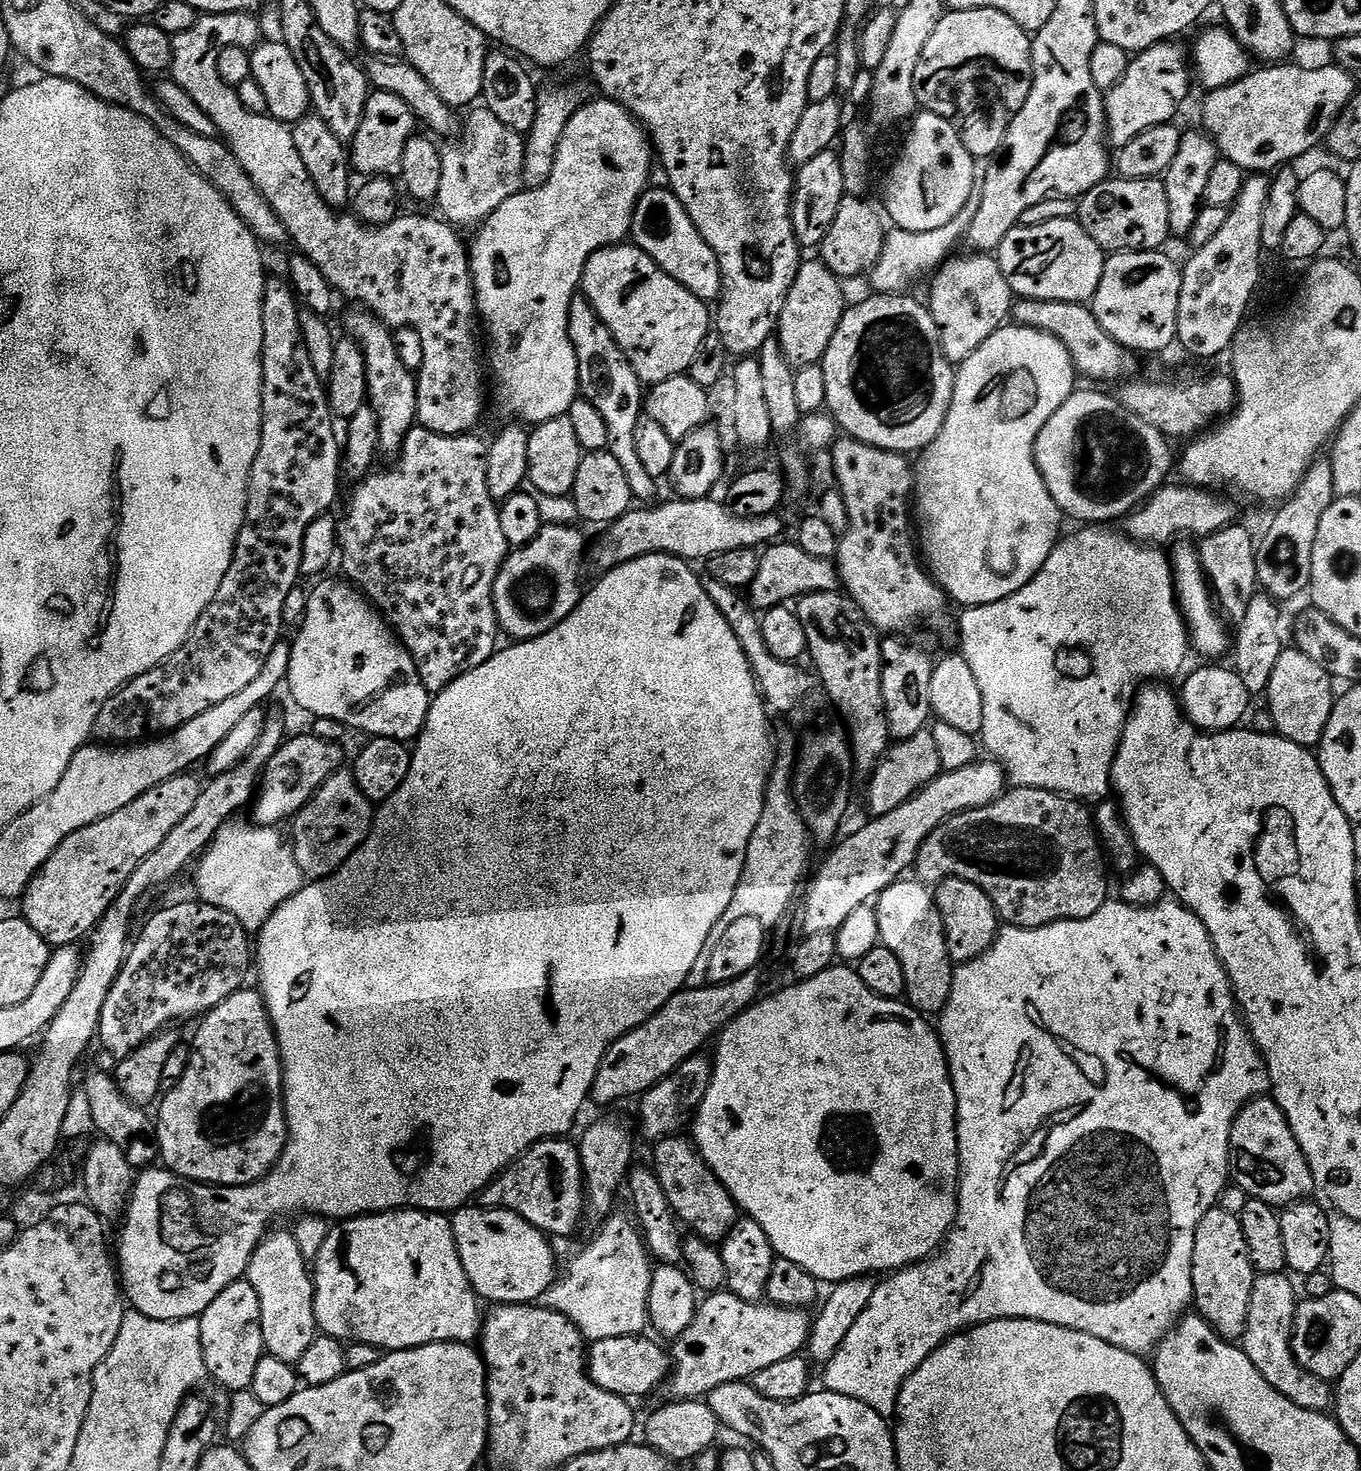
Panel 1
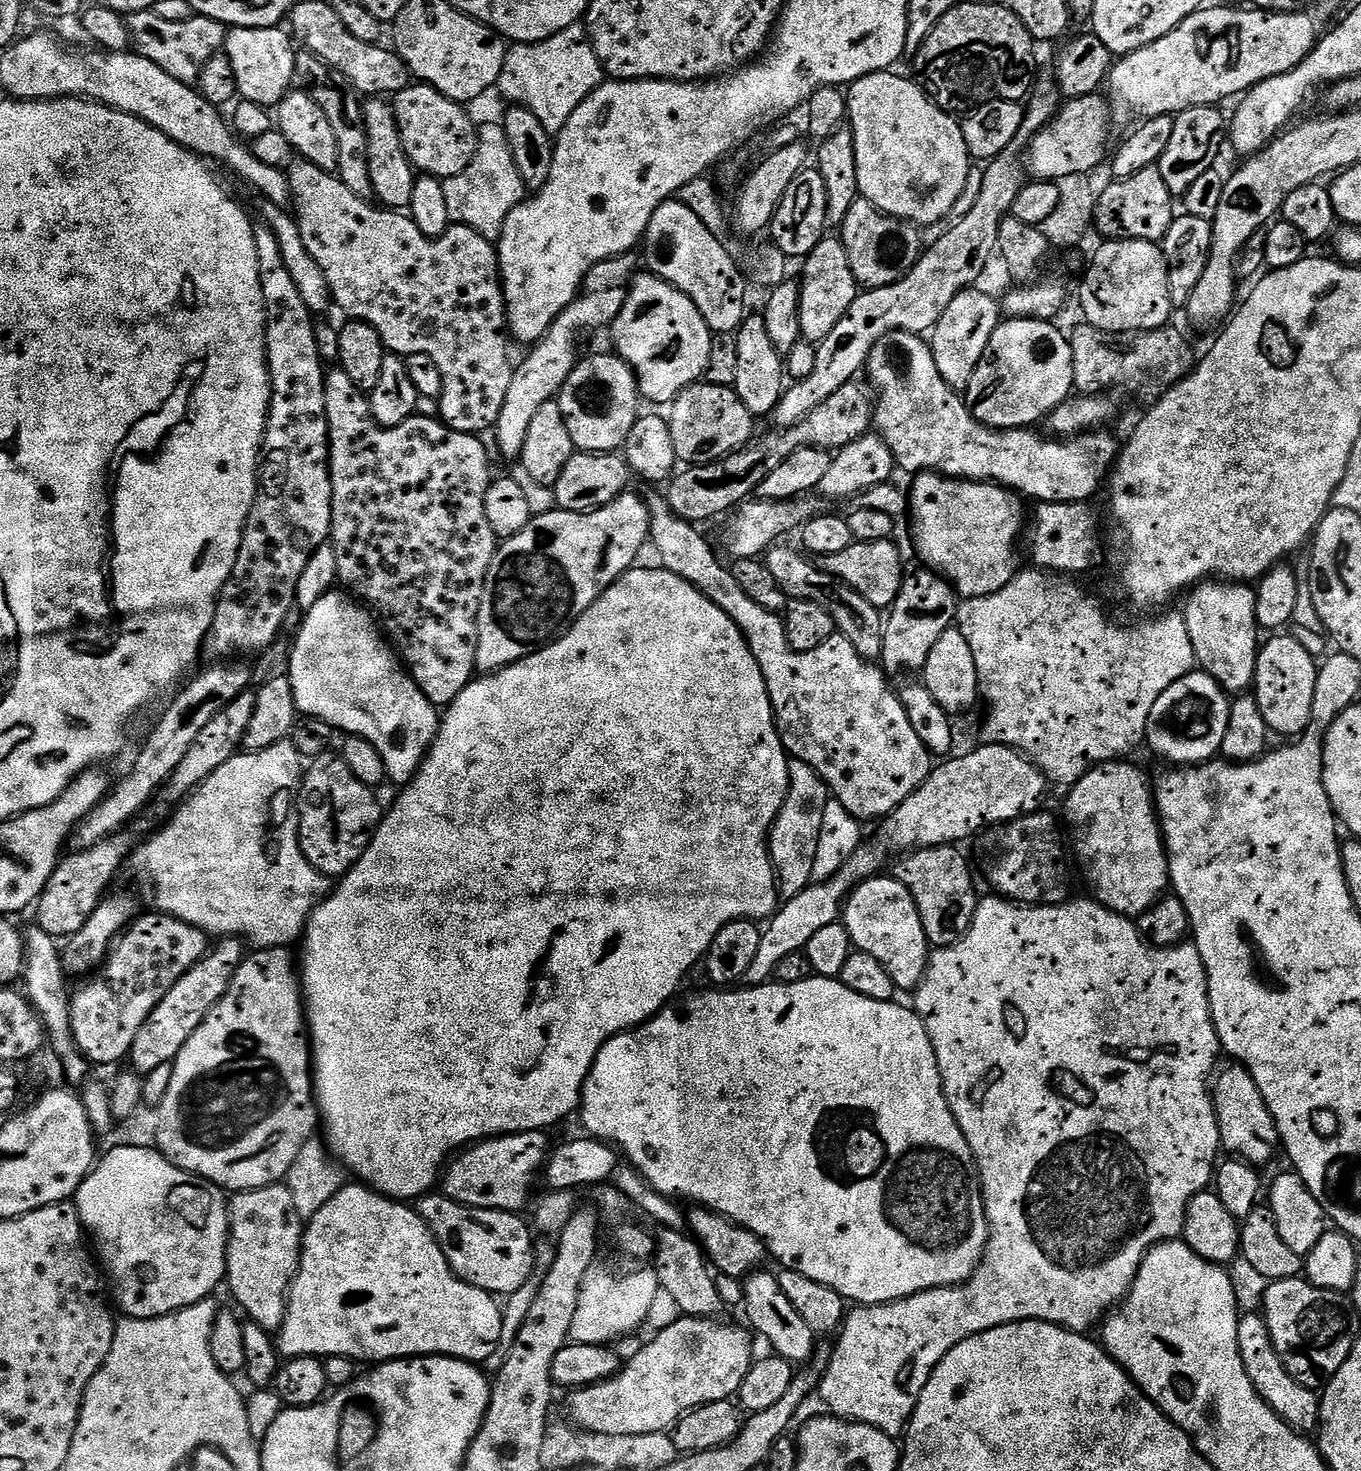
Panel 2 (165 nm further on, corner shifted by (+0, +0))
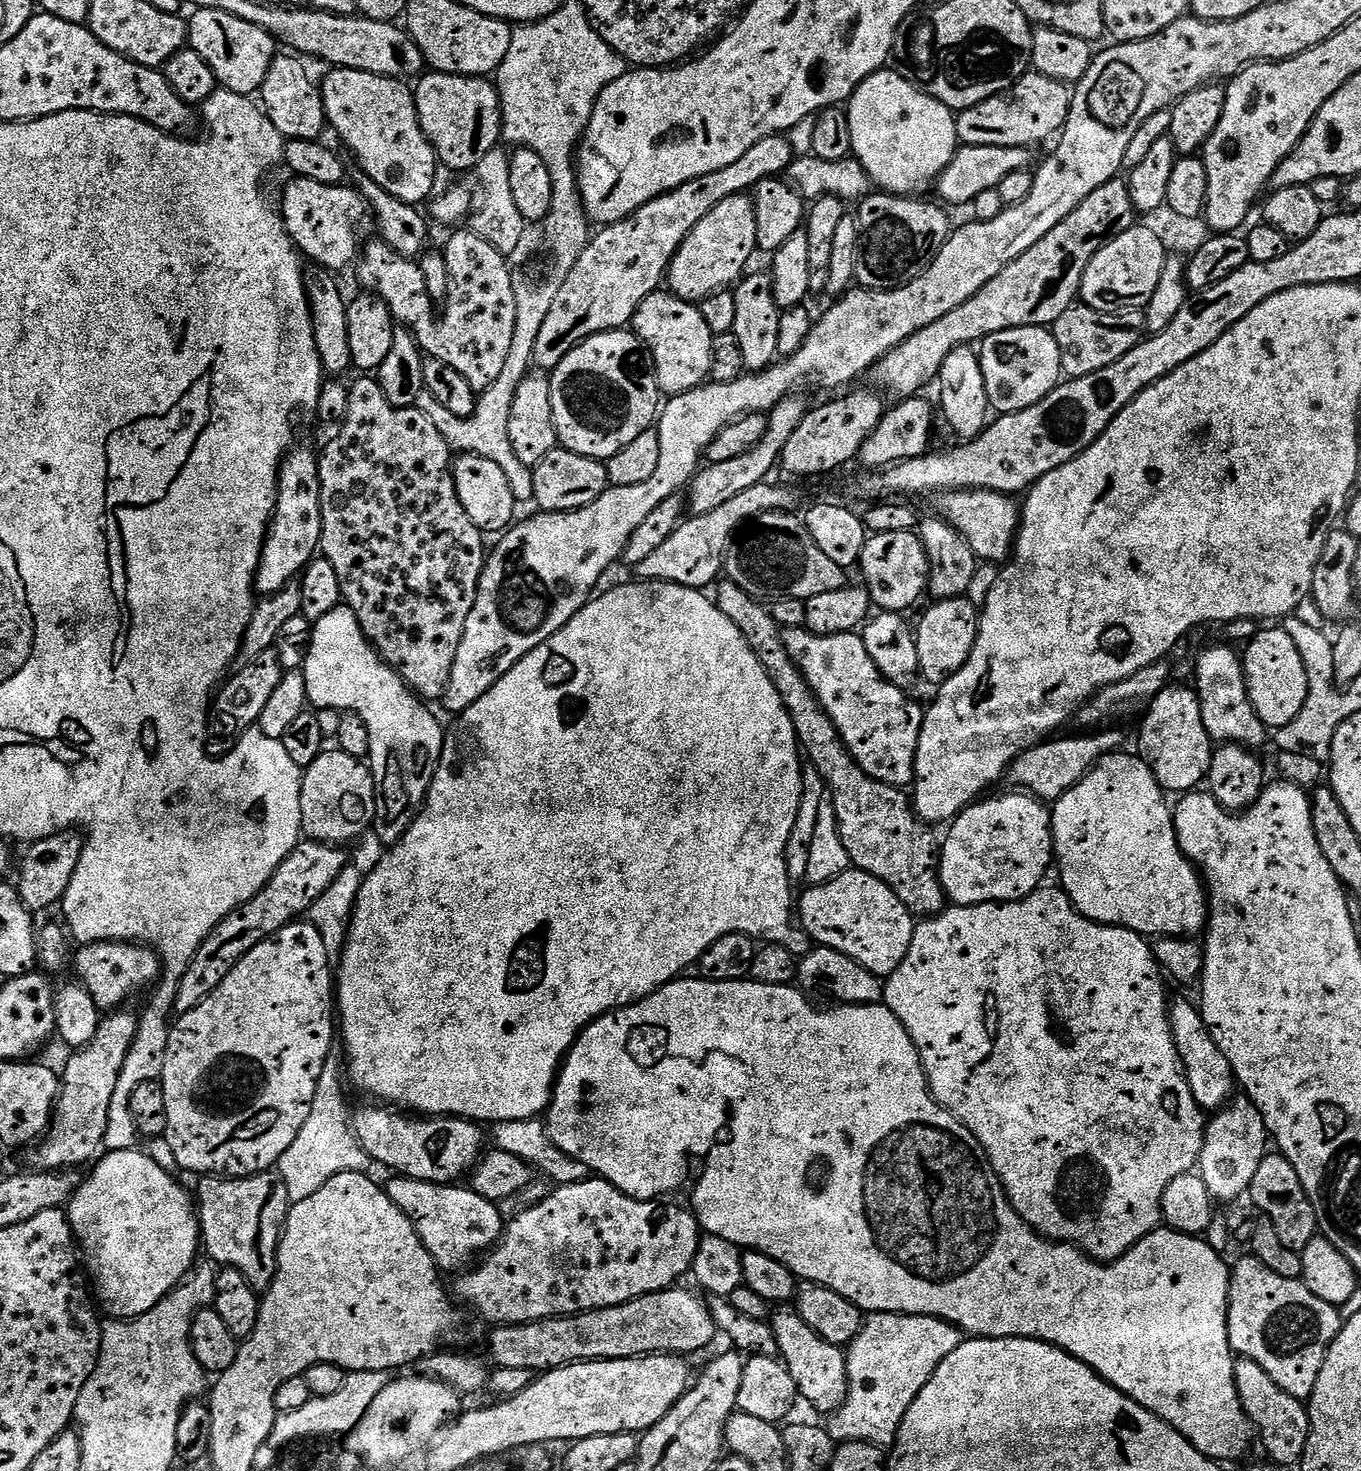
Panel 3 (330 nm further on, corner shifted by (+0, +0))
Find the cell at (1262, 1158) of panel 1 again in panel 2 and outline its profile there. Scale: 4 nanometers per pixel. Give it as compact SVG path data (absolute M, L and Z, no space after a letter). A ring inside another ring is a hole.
M1233 1063L1231 1067L1224 1073L1221 1071L1210 1088L1223 1151L1243 1160L1245 1164L1268 1164L1275 1158L1276 1148L1278 1152L1281 1147L1276 1123L1252 1075L1243 1064Z

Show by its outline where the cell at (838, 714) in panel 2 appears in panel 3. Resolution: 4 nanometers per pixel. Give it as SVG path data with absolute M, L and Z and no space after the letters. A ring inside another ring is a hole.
M805 627L785 628L783 634L790 658L810 682L858 766L883 784L911 785L916 778L916 751L925 709L908 704L905 689L883 676L866 650L863 635L847 632L819 636Z

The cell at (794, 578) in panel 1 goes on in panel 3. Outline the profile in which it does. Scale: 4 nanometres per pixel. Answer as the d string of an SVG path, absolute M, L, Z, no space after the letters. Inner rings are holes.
M915 531L872 534L862 546L858 572L864 575L863 587L872 595L873 605L884 614L904 614L925 595L928 587L928 559Z

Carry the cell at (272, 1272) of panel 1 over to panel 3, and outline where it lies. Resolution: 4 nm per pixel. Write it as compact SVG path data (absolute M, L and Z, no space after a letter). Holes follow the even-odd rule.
M275 1171L259 1172L257 1176L221 1178L205 1175L200 1189L195 1189L198 1205L200 1238L207 1259L220 1266L238 1270L257 1290L266 1290L276 1273L276 1255L280 1235L288 1217L290 1201L286 1186Z

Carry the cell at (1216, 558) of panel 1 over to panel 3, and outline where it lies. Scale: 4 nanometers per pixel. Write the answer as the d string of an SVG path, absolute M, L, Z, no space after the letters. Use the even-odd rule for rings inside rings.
M1232 646L1208 648L1196 660L1194 691L1200 699L1202 722L1209 738L1217 745L1241 744L1243 748L1260 750L1264 739L1269 739L1269 729L1256 716L1250 694L1244 681L1244 661L1241 653Z

